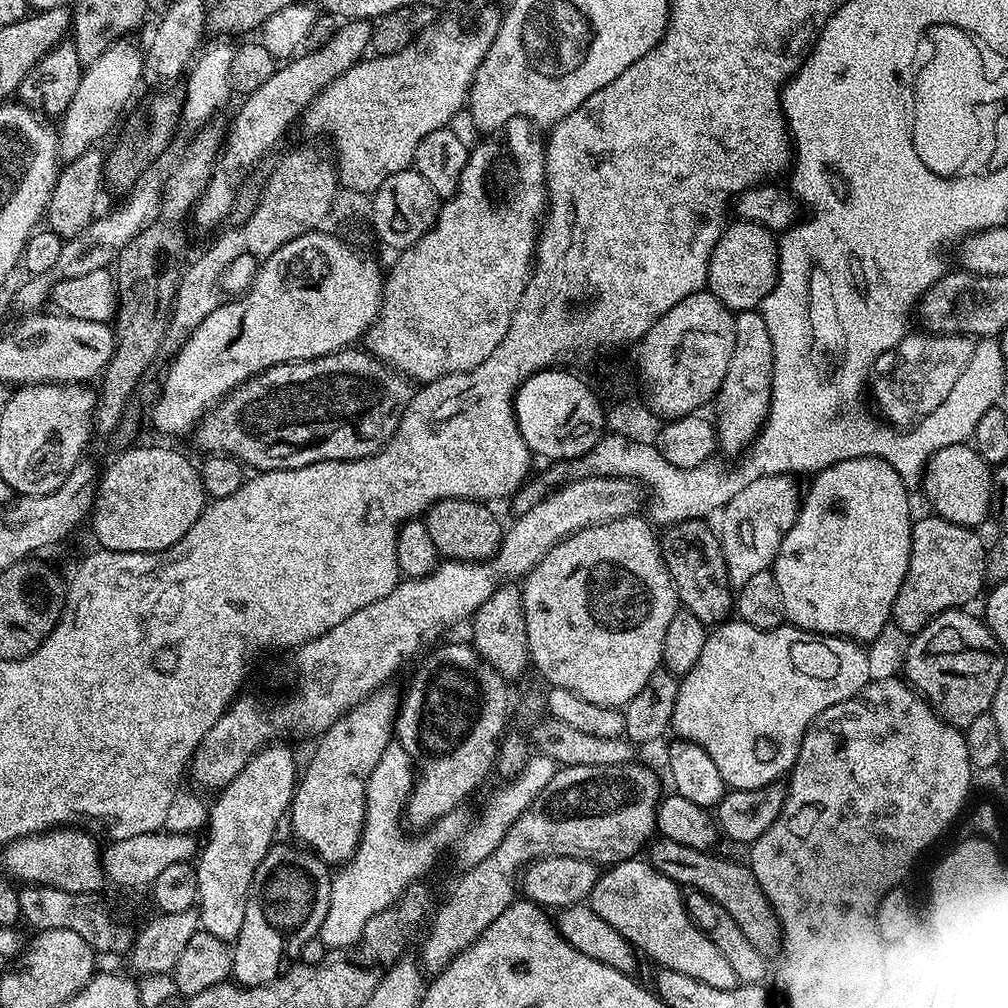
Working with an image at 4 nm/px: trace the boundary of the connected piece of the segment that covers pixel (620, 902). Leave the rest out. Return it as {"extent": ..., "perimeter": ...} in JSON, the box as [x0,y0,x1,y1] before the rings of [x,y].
{"extent":[590,859,738,988],"perimeter":[[[643,859],[622,860],[611,865],[594,886],[590,903],[598,918],[610,922],[618,934],[632,943],[633,949],[640,951],[641,948],[656,966],[706,982],[706,986],[711,988],[737,987],[738,981],[734,970],[730,970],[730,962],[722,958],[718,946],[698,931],[689,918],[681,885],[666,878]]]}

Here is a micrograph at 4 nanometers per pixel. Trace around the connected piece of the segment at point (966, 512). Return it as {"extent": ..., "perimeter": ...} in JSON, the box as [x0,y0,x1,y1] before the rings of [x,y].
{"extent":[922,443,992,526],"perimeter":[[[971,443],[946,446],[928,459],[928,464],[924,467],[922,492],[928,495],[928,500],[932,503],[931,511],[935,515],[955,524],[980,526],[980,523],[990,516],[991,474],[992,468],[980,457]]]}

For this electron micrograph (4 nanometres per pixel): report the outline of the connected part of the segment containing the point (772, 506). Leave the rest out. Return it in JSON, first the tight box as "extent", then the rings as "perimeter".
{"extent":[718,475,798,590],"perimeter":[[[791,475],[767,476],[750,482],[718,513],[718,535],[724,555],[724,575],[733,589],[739,590],[753,575],[771,569],[782,538],[796,521],[798,492]]]}

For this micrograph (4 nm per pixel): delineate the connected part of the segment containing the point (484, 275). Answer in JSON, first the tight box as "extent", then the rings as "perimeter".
{"extent":[366,116,546,382],"perimeter":[[[520,116],[514,118],[509,124],[504,125],[502,135],[499,138],[484,138],[477,148],[473,147],[468,153],[460,181],[456,187],[456,193],[447,197],[439,205],[436,213],[436,221],[432,223],[432,228],[418,242],[414,242],[410,247],[403,249],[396,260],[396,265],[392,268],[392,273],[387,273],[384,281],[384,291],[380,297],[380,312],[367,330],[366,345],[367,351],[376,359],[384,361],[389,368],[411,378],[416,382],[427,382],[437,380],[450,374],[458,374],[466,370],[474,370],[474,366],[482,366],[490,354],[506,338],[506,330],[510,330],[512,325],[512,315],[516,313],[518,302],[528,285],[528,277],[532,274],[532,265],[536,254],[536,237],[538,235],[538,223],[546,210],[546,193],[544,191],[544,170],[546,162],[544,161],[545,141],[535,124],[530,120],[524,120]]]}

